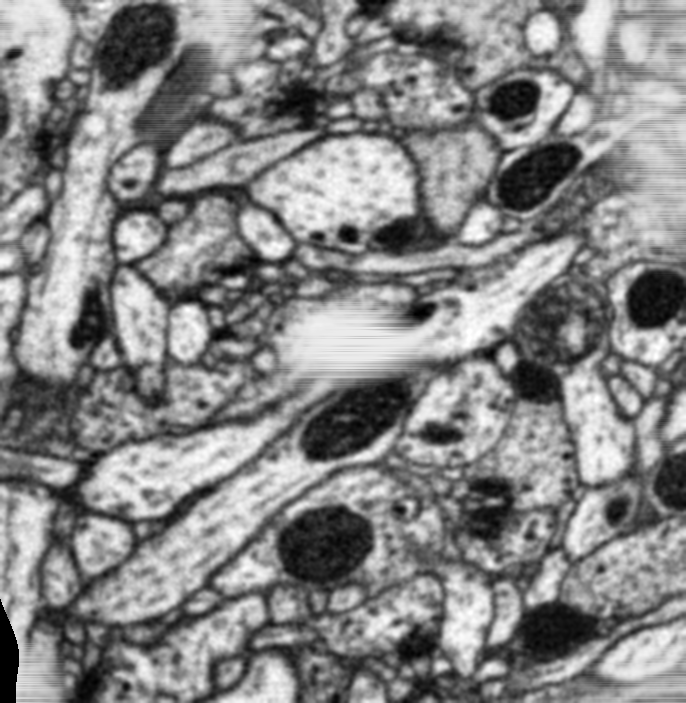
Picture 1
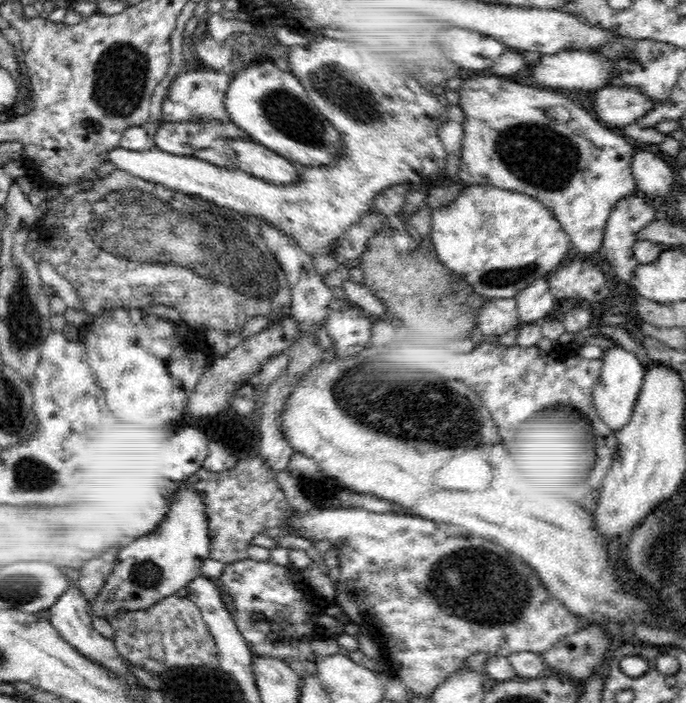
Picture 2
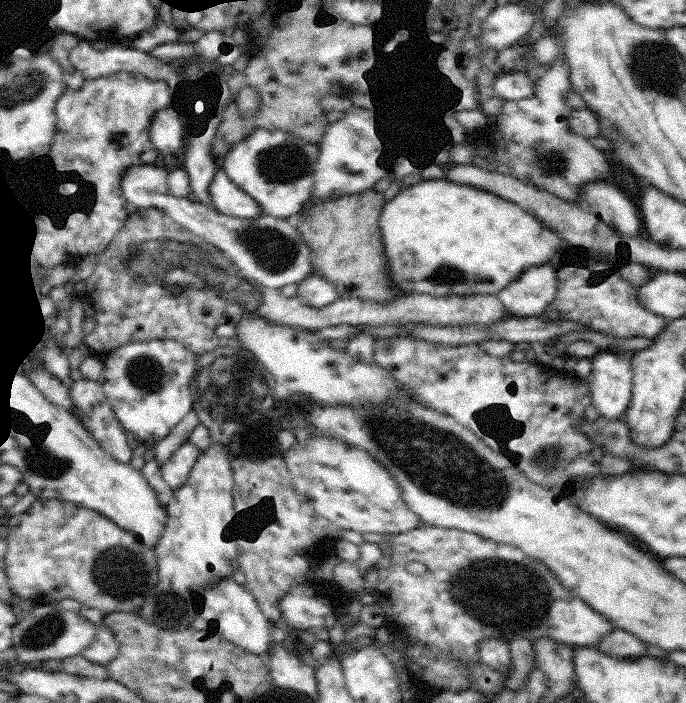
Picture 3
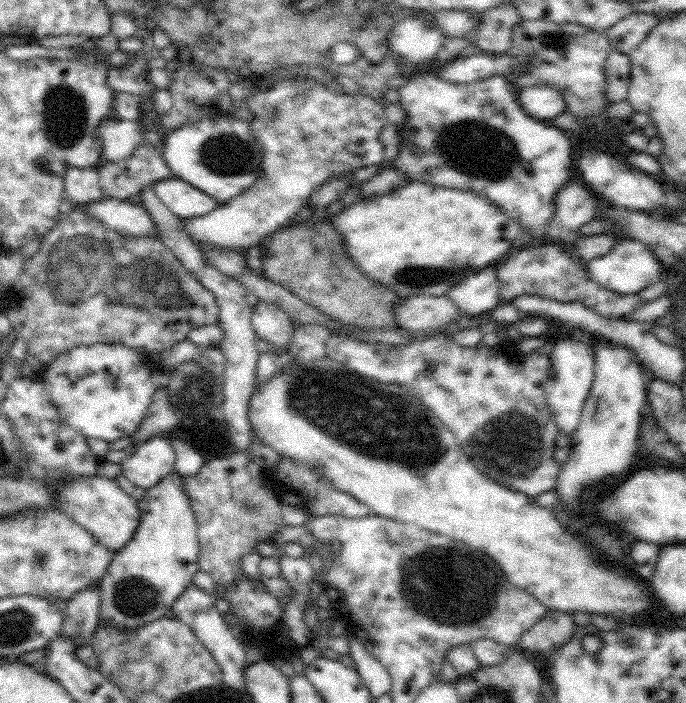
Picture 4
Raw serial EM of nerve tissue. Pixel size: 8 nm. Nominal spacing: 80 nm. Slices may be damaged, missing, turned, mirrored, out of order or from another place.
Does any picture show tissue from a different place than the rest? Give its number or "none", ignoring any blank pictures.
none

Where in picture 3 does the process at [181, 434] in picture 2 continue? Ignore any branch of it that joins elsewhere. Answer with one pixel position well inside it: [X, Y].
[176, 471]

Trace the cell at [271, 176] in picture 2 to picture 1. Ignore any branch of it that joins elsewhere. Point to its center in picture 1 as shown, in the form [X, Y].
[582, 112]

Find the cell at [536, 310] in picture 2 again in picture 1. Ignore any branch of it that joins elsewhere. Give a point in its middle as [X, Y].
[264, 233]

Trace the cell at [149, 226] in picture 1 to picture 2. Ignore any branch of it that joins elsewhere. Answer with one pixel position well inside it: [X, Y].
[670, 279]

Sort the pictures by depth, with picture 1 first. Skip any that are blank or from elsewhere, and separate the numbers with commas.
1, 3, 4, 2

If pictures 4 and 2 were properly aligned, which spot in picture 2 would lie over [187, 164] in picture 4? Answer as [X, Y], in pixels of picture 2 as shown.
[245, 118]

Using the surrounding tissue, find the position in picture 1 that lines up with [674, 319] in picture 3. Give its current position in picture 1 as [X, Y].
[122, 269]

